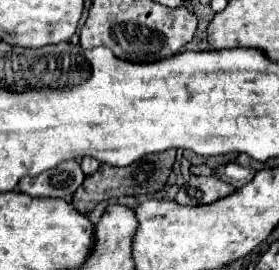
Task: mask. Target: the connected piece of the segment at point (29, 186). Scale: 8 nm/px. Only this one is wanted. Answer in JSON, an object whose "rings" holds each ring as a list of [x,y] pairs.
{"rings":[[[66,160],[58,164],[52,170],[46,170],[34,178],[26,176],[20,180],[18,190],[22,194],[34,196],[34,198],[62,198],[70,200],[72,194],[82,186],[84,182],[84,172],[80,168],[80,162],[76,160]]]}

